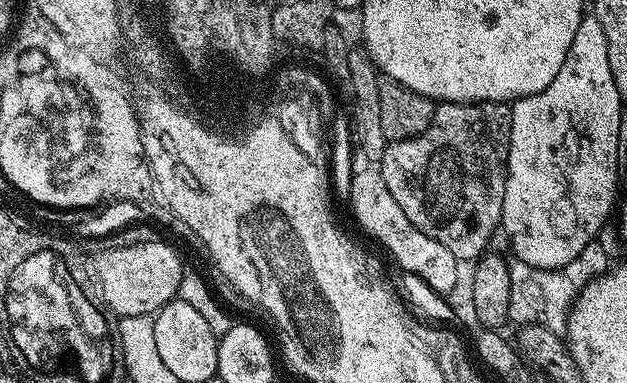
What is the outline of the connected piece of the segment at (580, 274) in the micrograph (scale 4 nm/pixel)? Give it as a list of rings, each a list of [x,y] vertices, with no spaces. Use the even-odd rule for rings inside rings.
[[[596,240],[586,245],[577,260],[561,269],[533,268],[524,261],[514,259],[510,264],[509,320],[519,326],[546,326],[554,334],[562,335],[567,329],[568,316],[580,292],[595,278],[610,269],[606,248]]]

